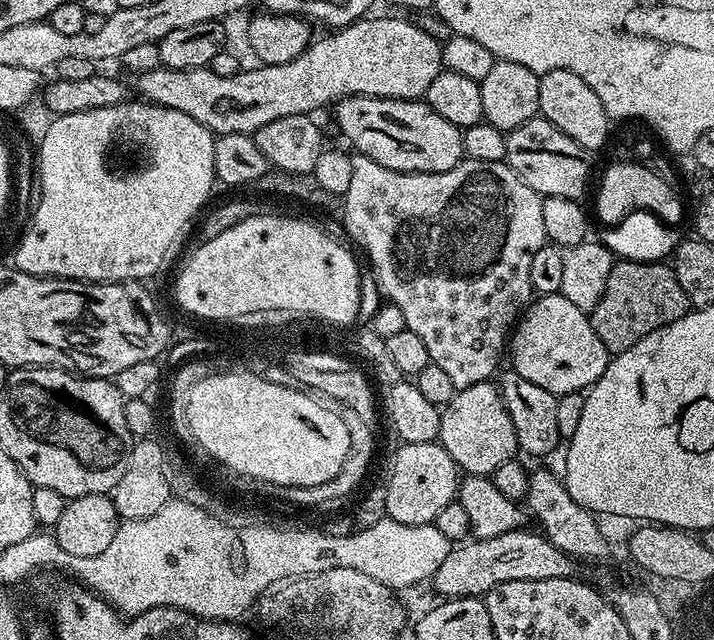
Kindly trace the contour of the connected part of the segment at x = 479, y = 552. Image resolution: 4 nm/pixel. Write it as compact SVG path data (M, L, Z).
M517 530L498 534L498 538L475 538L460 542L442 561L442 566L433 574L430 584L436 587L437 597L454 596L483 597L502 582L522 582L538 578L566 578L572 576L574 561L554 542L550 542L539 531Z

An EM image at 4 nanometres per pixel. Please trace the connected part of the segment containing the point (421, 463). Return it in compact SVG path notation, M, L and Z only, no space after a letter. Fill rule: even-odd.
M401 443L400 449L392 456L388 464L388 477L382 481L385 510L387 519L407 524L431 524L438 514L446 509L448 503L455 501L458 496L458 469L456 463L446 454L446 450L439 444L406 444Z

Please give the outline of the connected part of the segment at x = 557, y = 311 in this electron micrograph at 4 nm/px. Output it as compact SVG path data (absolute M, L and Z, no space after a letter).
M544 294L529 303L510 333L510 352L511 348L511 371L526 378L526 382L534 382L534 386L542 386L542 390L550 390L556 397L571 392L583 393L591 388L594 382L598 382L598 378L602 378L610 359L606 346L602 346L602 338L594 334L589 313L583 312L581 308L574 306L574 302L559 294Z

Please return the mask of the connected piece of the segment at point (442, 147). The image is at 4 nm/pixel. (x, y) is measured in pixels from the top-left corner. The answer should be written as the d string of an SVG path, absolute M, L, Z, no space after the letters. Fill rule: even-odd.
M347 96L334 105L336 124L344 131L344 136L356 147L361 156L369 156L374 162L399 172L441 172L450 170L465 159L464 137L461 129L455 128L446 118L434 114L434 110L423 99L395 100L377 96Z

